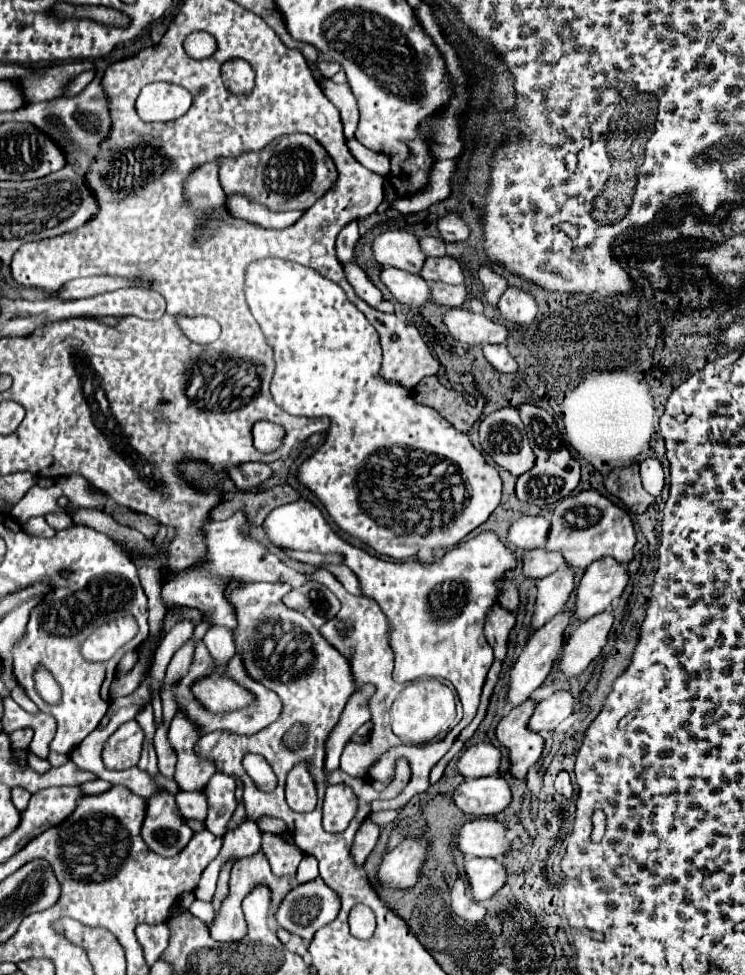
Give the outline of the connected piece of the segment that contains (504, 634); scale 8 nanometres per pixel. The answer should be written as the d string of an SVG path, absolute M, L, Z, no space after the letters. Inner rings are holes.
M495 605L491 617L487 617L485 637L487 637L487 643L493 647L497 661L503 661L507 655L507 643L509 643L509 633L513 625L515 625L515 615L509 611L503 611L499 605Z

